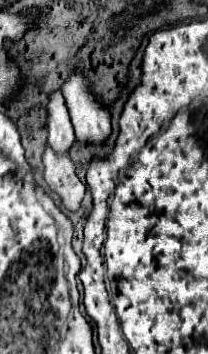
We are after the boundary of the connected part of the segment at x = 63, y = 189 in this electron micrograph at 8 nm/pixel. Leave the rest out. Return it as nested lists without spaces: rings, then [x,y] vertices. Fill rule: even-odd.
[[[50,146],[44,150],[44,178],[50,190],[54,190],[66,208],[72,212],[80,208],[80,202],[86,194],[86,186],[76,176],[76,164],[68,154],[58,154]]]

